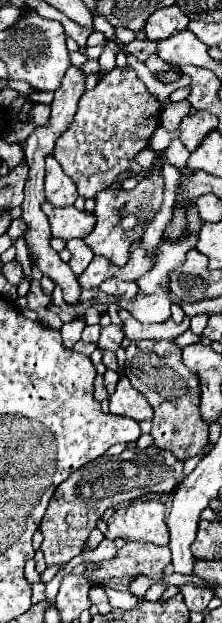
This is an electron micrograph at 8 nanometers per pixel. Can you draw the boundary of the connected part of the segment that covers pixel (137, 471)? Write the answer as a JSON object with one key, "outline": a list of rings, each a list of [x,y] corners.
{"outline":[[[155,446],[145,450],[127,448],[119,456],[103,454],[97,460],[89,462],[87,466],[81,466],[65,482],[57,486],[49,502],[49,508],[39,524],[39,532],[43,534],[41,552],[45,556],[47,566],[65,564],[73,556],[77,556],[89,532],[95,530],[97,521],[101,520],[107,508],[115,508],[121,502],[129,502],[145,494],[173,492],[179,476],[181,476],[181,462],[169,450],[159,450]]]}

